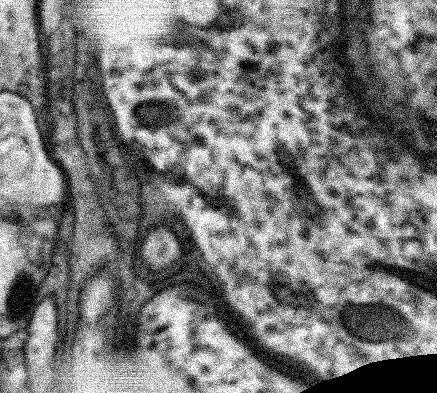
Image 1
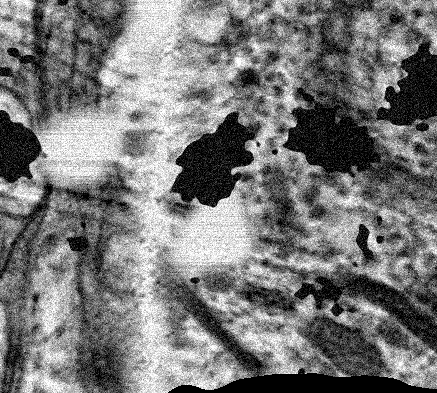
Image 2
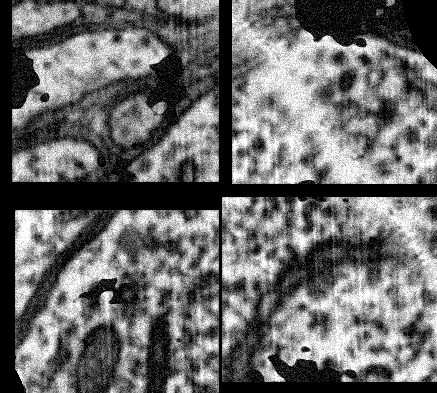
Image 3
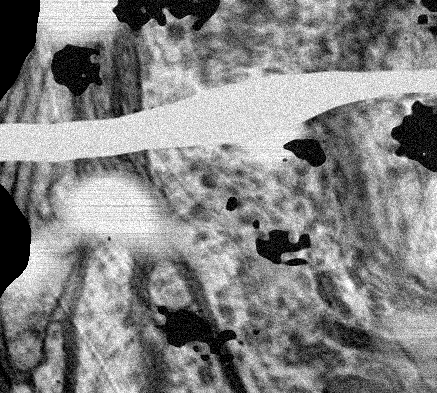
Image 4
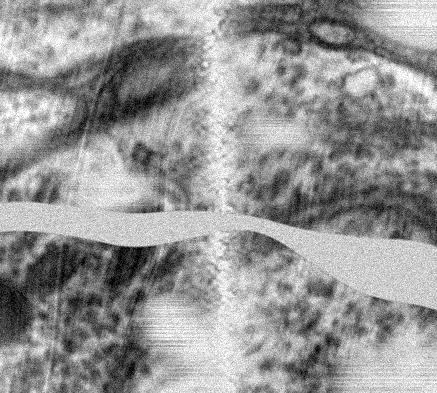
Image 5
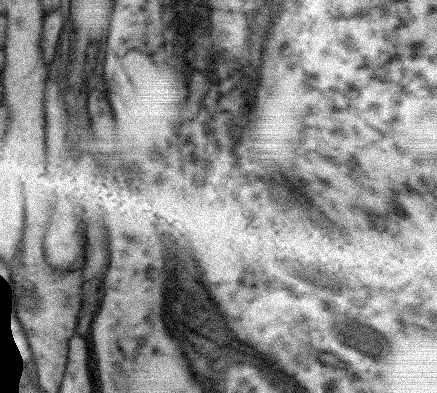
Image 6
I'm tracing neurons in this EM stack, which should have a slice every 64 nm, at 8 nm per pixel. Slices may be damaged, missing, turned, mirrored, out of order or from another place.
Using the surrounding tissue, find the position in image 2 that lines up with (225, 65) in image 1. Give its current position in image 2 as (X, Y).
(226, 78)

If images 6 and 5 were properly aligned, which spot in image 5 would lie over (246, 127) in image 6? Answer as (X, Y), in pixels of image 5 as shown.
(271, 205)

